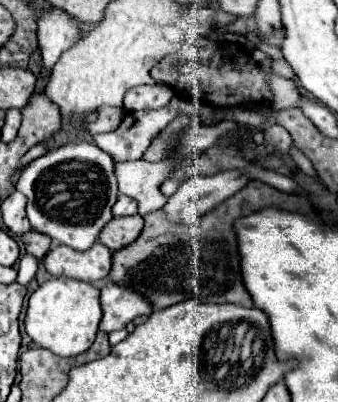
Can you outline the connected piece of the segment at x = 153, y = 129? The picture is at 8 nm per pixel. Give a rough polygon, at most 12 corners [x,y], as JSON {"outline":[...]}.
{"outline":[[174,95],[166,107],[128,111],[94,143],[118,161],[140,159],[178,115],[212,121],[210,105]]}

